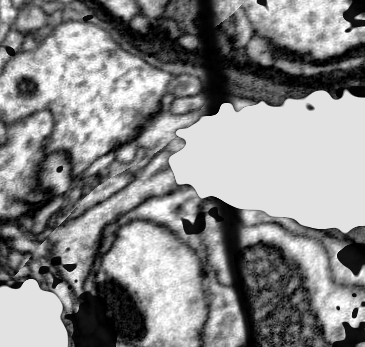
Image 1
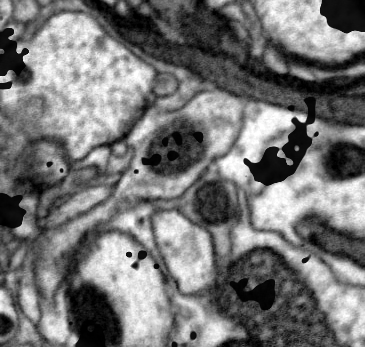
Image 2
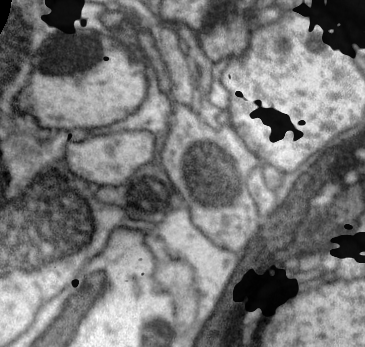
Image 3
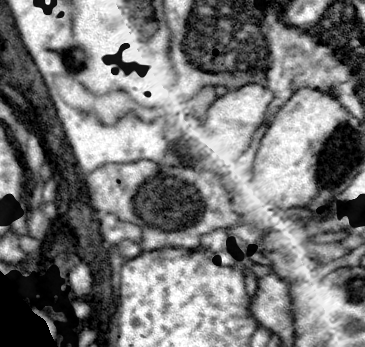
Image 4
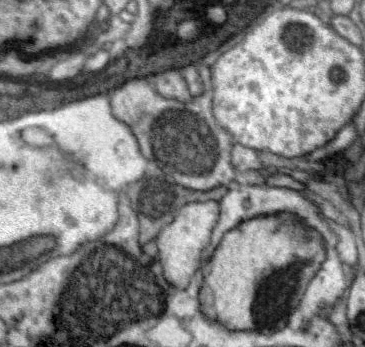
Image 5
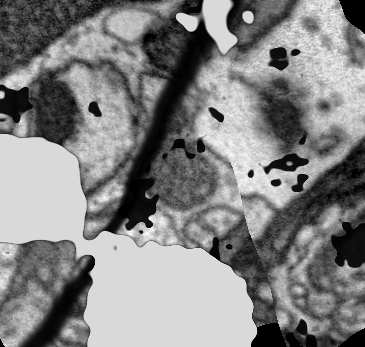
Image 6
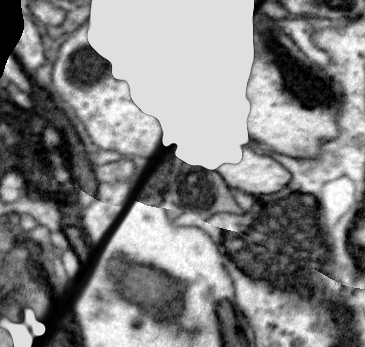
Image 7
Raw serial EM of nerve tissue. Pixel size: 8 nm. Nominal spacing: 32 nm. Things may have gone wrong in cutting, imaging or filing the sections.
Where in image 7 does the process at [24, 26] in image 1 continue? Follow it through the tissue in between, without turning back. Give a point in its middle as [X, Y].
[44, 13]

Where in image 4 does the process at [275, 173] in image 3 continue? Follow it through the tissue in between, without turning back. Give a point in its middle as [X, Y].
[129, 249]

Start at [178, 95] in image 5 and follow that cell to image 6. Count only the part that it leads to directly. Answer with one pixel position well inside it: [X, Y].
[222, 220]

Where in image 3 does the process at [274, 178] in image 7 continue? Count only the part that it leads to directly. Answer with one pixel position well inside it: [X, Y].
[109, 160]

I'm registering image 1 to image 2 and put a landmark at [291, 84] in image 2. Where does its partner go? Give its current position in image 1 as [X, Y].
[272, 77]

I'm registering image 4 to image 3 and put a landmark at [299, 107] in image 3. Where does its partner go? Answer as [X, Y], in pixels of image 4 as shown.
[167, 315]

